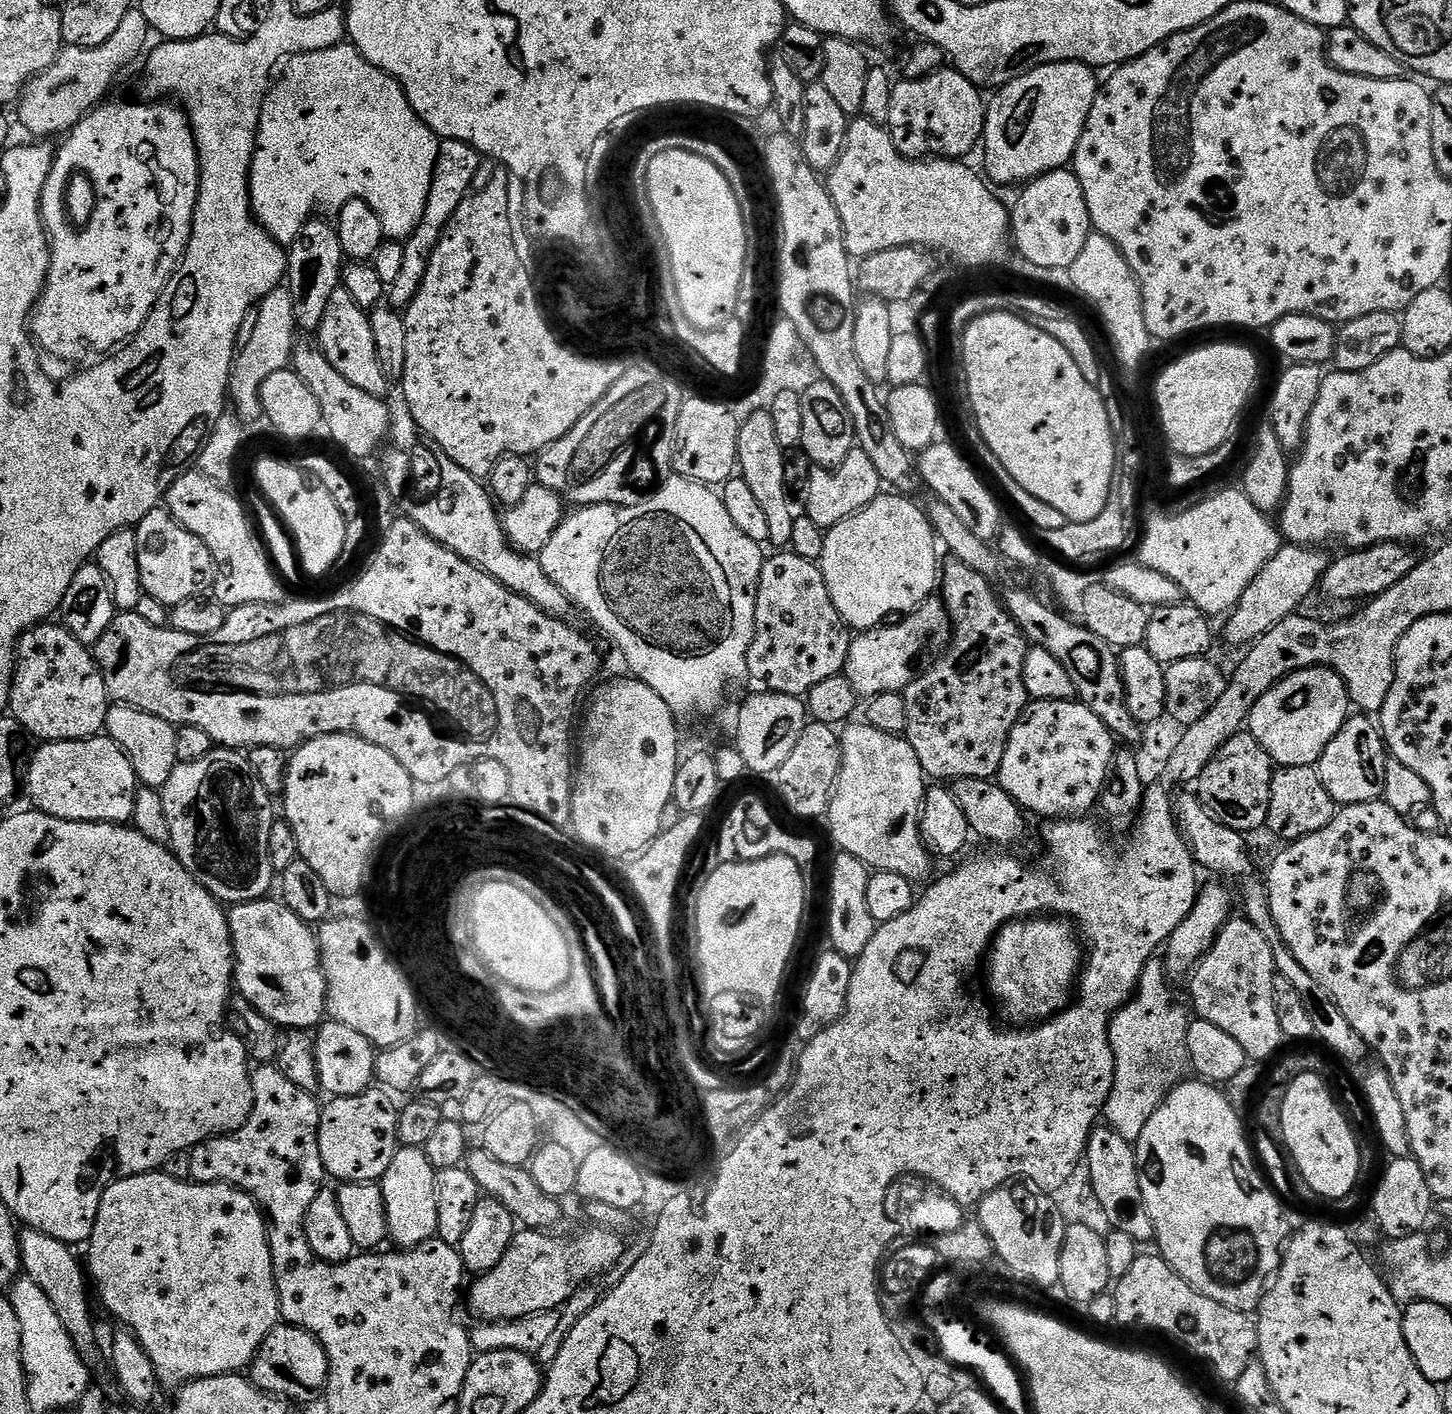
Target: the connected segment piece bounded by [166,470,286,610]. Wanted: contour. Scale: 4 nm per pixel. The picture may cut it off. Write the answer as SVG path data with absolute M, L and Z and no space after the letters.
M199 470L185 471L174 483L168 487L166 507L168 513L186 530L193 532L204 540L204 545L210 550L212 561L216 563L216 583L214 585L215 603L231 610L247 604L278 604L285 603L284 588L278 577L272 573L272 564L268 561L268 552L262 541L256 537L244 508L236 496L228 493L227 487L215 484L209 476Z

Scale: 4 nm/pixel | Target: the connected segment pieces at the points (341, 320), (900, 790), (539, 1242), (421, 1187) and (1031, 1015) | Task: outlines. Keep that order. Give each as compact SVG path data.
M343 286L334 290L330 303L326 306L326 314L318 329L318 343L324 351L326 362L346 378L358 390L366 390L366 394L387 397L390 385L386 374L382 374L382 366L378 362L378 350L374 346L374 330L369 313L350 298Z
M866 722L856 723L849 723L843 729L845 732L839 733L840 773L836 790L828 803L828 832L840 852L858 858L869 869L902 874L902 878L913 882L927 881L933 871L933 857L920 842L920 807L924 805L926 777L918 762L918 754L914 754L914 746L910 746L904 736L882 734L882 730L874 730L874 726Z
M588 1226L585 1232L577 1236L550 1236L547 1231L520 1230L512 1238L512 1244L502 1254L502 1262L494 1270L483 1273L472 1284L472 1293L467 1293L466 1300L472 1303L474 1311L484 1322L501 1320L521 1320L524 1316L536 1316L540 1312L554 1312L563 1309L563 1304L583 1286L587 1280L608 1272L624 1256L624 1244L621 1233L612 1232L609 1228Z
M401 1147L390 1162L384 1179L379 1181L384 1195L388 1235L401 1249L417 1248L436 1236L438 1206L436 1205L436 1173L438 1169L426 1158L423 1148Z
M1060 918L1013 920L1000 929L987 953L986 968L988 964L988 988L992 991L993 998L1000 1003L1000 1012L1009 1020L1009 1025L1028 1026L1033 1022L1051 1020L1073 1003L1074 989L1082 971L1080 948L1082 952L1082 944L1073 925Z

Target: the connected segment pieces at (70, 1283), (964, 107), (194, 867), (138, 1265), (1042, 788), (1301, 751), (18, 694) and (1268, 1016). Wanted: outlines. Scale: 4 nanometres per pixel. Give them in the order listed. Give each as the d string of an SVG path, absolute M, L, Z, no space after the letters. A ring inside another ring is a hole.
M24 1230L19 1233L20 1238L20 1263L22 1272L27 1279L38 1282L38 1287L46 1293L46 1298L54 1302L54 1310L58 1318L62 1318L62 1326L71 1334L72 1340L76 1343L76 1348L81 1354L89 1354L96 1348L96 1328L92 1325L92 1308L88 1305L88 1288L90 1292L90 1280L86 1275L85 1265L75 1256L73 1249L69 1245L63 1244L58 1238L50 1238L50 1234Z
M942 66L937 72L932 72L926 78L918 78L917 80L901 79L892 85L892 97L890 98L890 118L887 122L888 133L892 135L892 145L898 150L900 156L905 156L907 160L926 160L929 158L943 158L946 160L958 160L967 157L967 152L977 151L978 145L981 143L984 134L984 114L986 111L986 100L981 89L969 82L961 72L956 71L951 66Z
M217 747L210 754L206 754L206 758L198 758L198 762L186 762L185 764L177 763L174 774L170 774L170 778L166 778L163 788L159 789L162 798L162 806L166 806L166 818L170 822L170 845L176 857L182 862L182 866L186 866L186 870L195 880L198 881L204 889L215 896L217 900L228 906L237 904L245 904L251 900L262 900L269 895L268 892L274 888L274 873L272 863L270 862L270 830L272 823L278 819L277 813L272 813L273 797L269 796L268 791L262 786L262 782L258 782L258 778L252 772L252 767L248 761L247 755L241 754L239 751L230 748Z
M162 1170L155 1172L143 1172L137 1176L127 1176L121 1180L115 1180L109 1188L102 1194L102 1202L98 1206L98 1218L94 1222L94 1230L92 1231L92 1239L86 1245L88 1251L88 1260L86 1256L86 1268L90 1273L91 1283L100 1291L100 1300L121 1320L123 1327L131 1332L136 1337L138 1343L142 1346L142 1350L146 1350L146 1354L150 1354L150 1362L154 1362L157 1372L161 1377L172 1380L180 1380L179 1382L187 1382L190 1380L201 1380L207 1376L230 1376L240 1374L251 1365L253 1358L260 1353L262 1342L270 1334L270 1330L281 1323L282 1317L280 1314L280 1295L278 1294L278 1286L274 1278L274 1266L272 1265L272 1251L268 1245L268 1225L266 1217L259 1204L252 1199L248 1193L243 1192L240 1188L233 1188L231 1184L197 1184L192 1180L179 1180L178 1178L170 1178Z
M1078 700L1031 701L1008 736L996 780L1027 813L1038 814L1044 820L1079 819L1091 813L1088 811L1097 805L1103 795L1115 753L1115 736L1085 704Z
M1299 668L1298 671L1290 673L1285 680L1279 680L1274 687L1266 690L1262 698L1258 698L1254 710L1248 714L1246 728L1262 746L1262 750L1270 754L1273 765L1281 768L1294 766L1311 768L1319 765L1326 746L1330 746L1334 734L1342 730L1349 715L1350 701L1344 679L1333 668Z
M45 622L29 628L16 645L16 675L12 677L11 715L40 742L53 740L86 740L90 736L101 735L110 707L110 697L106 682L96 665L96 657L89 645L78 642L59 623Z
M1243 918L1229 919L1216 936L1212 949L1201 958L1191 973L1195 1015L1213 1026L1218 1026L1225 1034L1230 1034L1242 1046L1242 1050L1246 1050L1249 1061L1265 1062L1264 1060L1270 1059L1279 1050L1280 1043L1285 1043L1286 1040L1282 1026L1278 1026L1278 1010L1274 1006L1276 978L1274 954L1270 950L1270 942L1262 938L1262 930Z

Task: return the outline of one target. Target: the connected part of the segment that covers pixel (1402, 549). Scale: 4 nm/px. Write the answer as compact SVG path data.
M1386 540L1383 544L1372 544L1368 548L1358 548L1345 551L1345 556L1340 556L1329 563L1326 574L1320 579L1319 595L1324 595L1328 600L1341 600L1348 604L1351 600L1367 602L1390 590L1390 586L1398 586L1414 566L1418 566L1422 559L1421 553L1416 553L1415 547L1404 542Z

